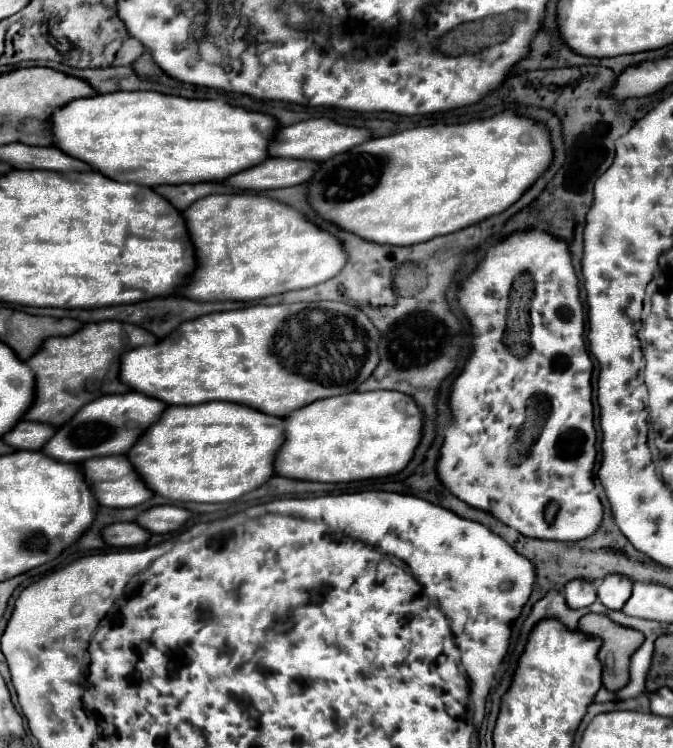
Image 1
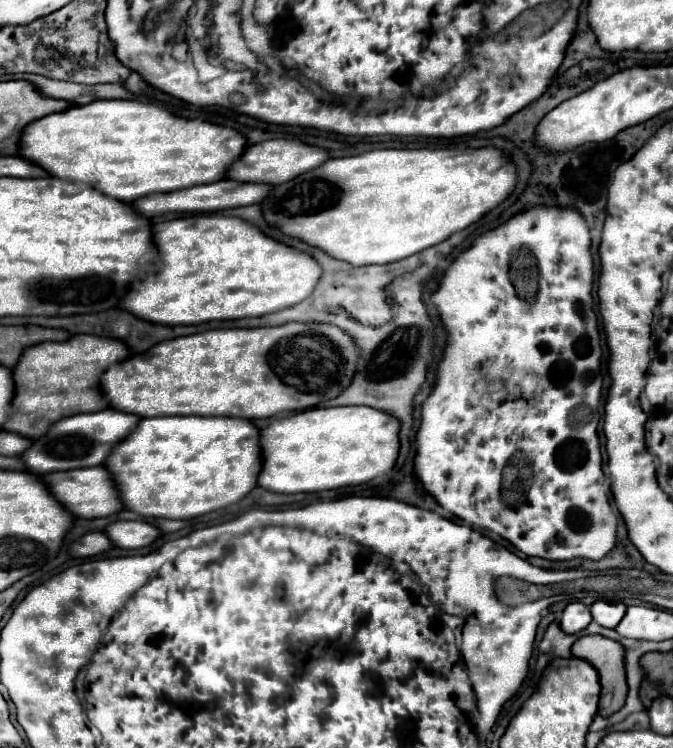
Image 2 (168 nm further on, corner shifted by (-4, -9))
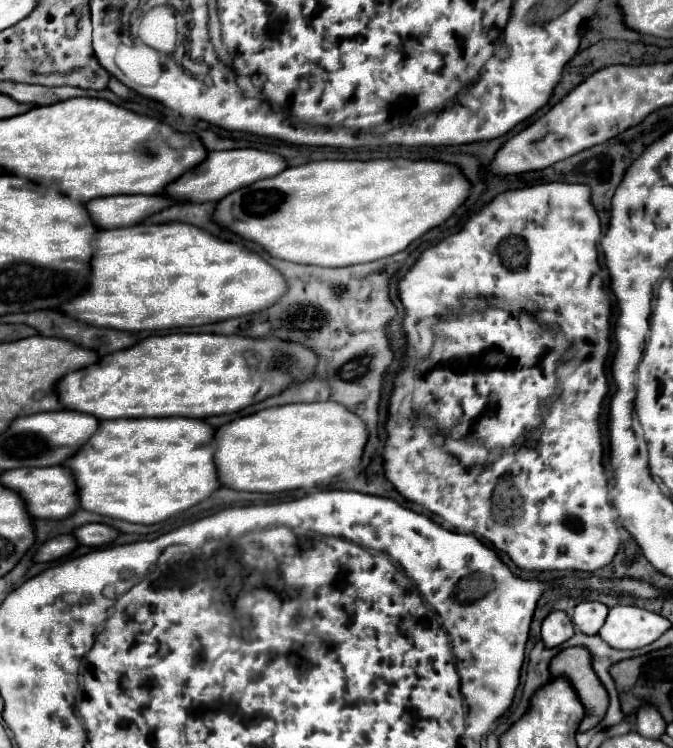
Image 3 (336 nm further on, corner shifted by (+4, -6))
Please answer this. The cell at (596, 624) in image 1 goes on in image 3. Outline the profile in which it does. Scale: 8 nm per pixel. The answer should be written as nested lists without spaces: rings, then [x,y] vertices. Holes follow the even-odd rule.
[[[565,648],[549,664],[551,678],[565,676],[573,690],[577,692],[579,702],[585,708],[585,716],[579,724],[579,732],[595,728],[607,710],[607,692],[599,684],[599,678],[591,672],[591,658],[585,648]]]

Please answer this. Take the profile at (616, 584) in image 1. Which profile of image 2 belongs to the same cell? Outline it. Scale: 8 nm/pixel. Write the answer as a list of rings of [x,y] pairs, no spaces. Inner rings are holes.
[[[595,601],[591,605],[591,613],[593,613],[593,619],[601,625],[601,627],[611,627],[615,629],[619,625],[619,621],[623,619],[627,607],[625,603],[621,601]]]

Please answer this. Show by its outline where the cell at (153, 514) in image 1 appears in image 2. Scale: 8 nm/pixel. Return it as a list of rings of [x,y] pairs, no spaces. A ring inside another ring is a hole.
[[[117,521],[111,523],[105,533],[109,533],[111,541],[115,541],[121,549],[141,549],[163,535],[159,527],[147,521]]]

